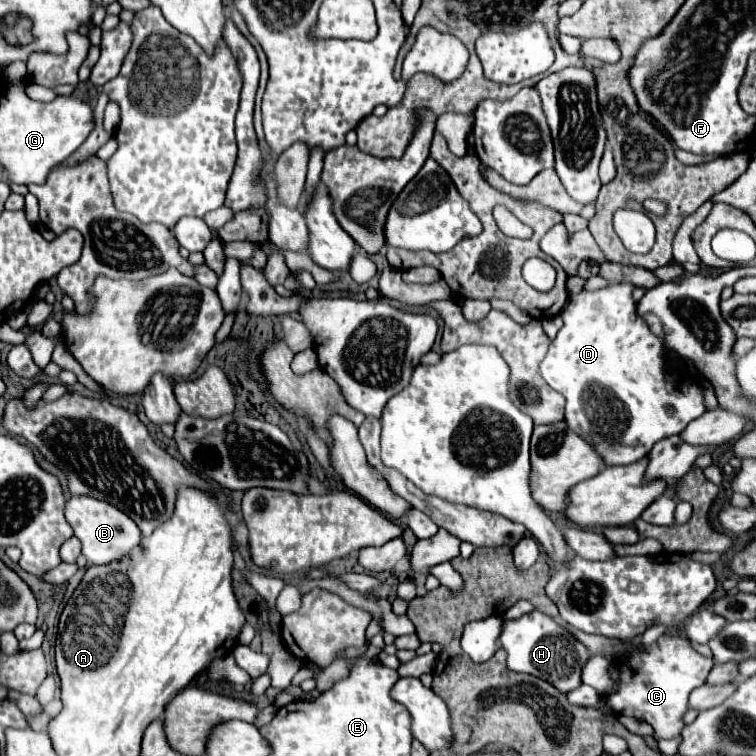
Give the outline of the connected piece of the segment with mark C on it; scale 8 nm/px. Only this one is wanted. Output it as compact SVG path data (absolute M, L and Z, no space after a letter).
M662 635L652 647L646 647L644 653L634 653L626 659L626 669L620 669L620 689L612 695L604 695L602 701L618 715L636 717L654 727L656 739L678 737L684 723L682 715L688 711L688 695L706 683L706 677L712 669L708 657L696 653L686 639Z

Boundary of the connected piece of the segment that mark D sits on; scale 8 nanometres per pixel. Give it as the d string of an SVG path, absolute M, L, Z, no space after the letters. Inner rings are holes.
M618 283L608 285L600 291L582 291L578 295L570 295L566 307L560 313L564 327L552 341L548 355L540 365L544 381L566 397L568 427L574 429L574 433L578 433L582 439L586 439L586 443L596 447L606 467L640 461L650 453L656 441L682 433L690 421L706 411L702 391L698 391L694 377L666 377L666 361L670 361L670 357L666 355L666 345L662 343L662 339L652 335L646 323L636 315L632 289L634 287L630 283ZM666 405L672 405L674 413L668 413Z

